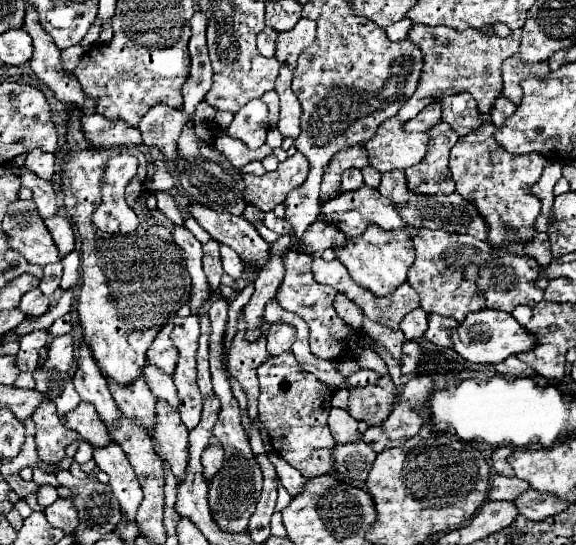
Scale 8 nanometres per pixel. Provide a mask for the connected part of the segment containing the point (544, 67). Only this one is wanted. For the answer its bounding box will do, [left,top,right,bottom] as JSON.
[502,54,550,104]

